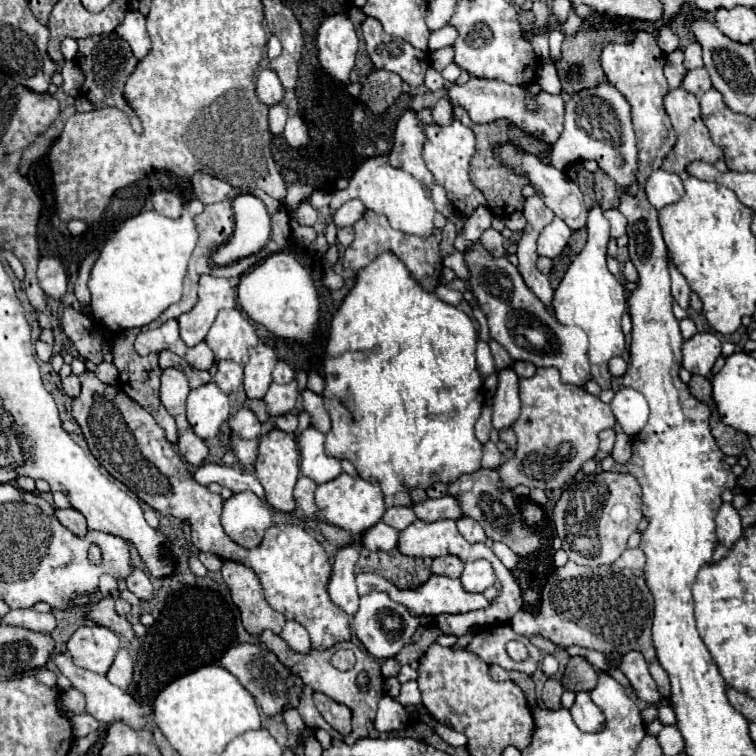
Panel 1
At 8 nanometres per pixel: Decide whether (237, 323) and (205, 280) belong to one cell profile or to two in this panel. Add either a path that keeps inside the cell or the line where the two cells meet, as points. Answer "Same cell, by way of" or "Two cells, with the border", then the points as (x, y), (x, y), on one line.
Two cells, with the border (205, 340), (210, 327), (212, 327), (212, 323), (216, 320), (216, 315), (221, 310), (232, 309), (232, 307), (237, 307), (238, 305)

